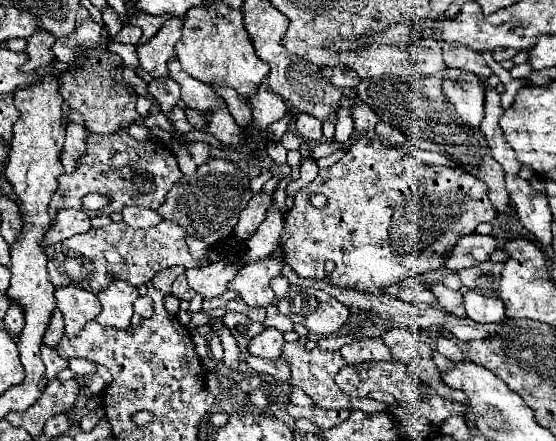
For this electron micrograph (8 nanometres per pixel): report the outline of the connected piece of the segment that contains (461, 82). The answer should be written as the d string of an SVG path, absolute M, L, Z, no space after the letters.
M447 69L443 77L443 91L461 119L465 119L469 125L479 125L483 121L485 89L475 73Z

